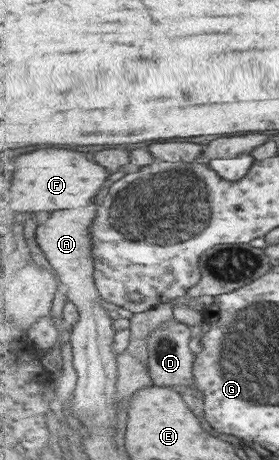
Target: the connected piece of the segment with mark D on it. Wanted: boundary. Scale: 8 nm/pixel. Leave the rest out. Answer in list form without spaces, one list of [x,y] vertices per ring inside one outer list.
[[[172,319],[161,324],[146,338],[147,363],[149,365],[150,375],[154,386],[191,386],[195,389],[194,363],[196,363],[196,354],[191,351],[191,329],[185,323],[180,323]]]

